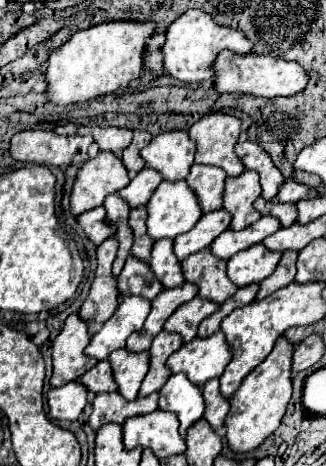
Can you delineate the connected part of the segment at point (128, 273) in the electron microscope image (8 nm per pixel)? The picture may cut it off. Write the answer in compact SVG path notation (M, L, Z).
M128 256L120 276L116 278L118 290L122 296L142 296L146 300L154 300L156 294L162 290L160 282L152 276L146 262L136 260L134 256Z

